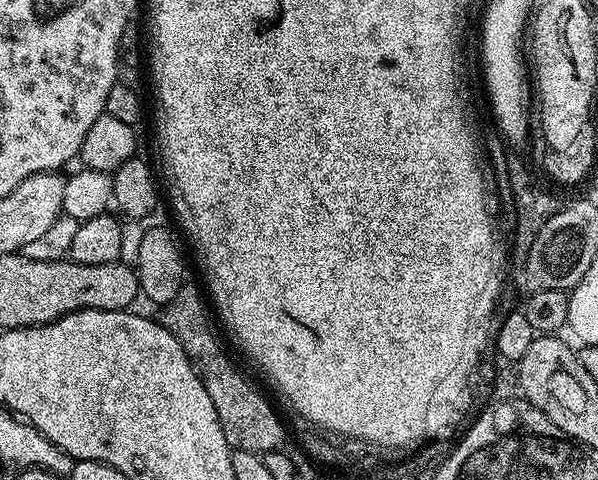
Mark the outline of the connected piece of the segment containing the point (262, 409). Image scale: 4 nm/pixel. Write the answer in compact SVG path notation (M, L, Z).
M192 283L184 284L178 291L178 295L174 295L174 299L170 299L170 303L159 306L158 313L160 313L158 314L160 325L166 327L166 331L170 331L170 335L174 335L174 339L178 339L178 343L192 360L192 366L196 368L197 375L206 387L206 395L210 395L210 400L214 403L214 411L218 411L218 419L222 423L229 446L233 450L241 449L259 455L277 452L283 446L280 444L284 441L285 422L280 422L280 417L272 410L271 403L232 366L231 359L220 350L220 345L216 342L211 327L208 326L208 317L204 314L204 301L200 298L199 291L192 286Z

